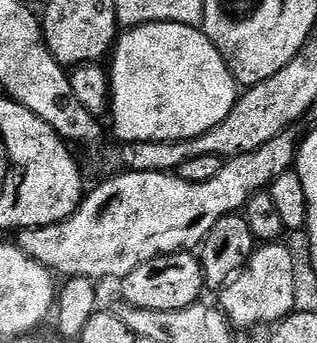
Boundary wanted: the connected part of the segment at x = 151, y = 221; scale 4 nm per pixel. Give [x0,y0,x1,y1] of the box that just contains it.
[17,128,301,278]

